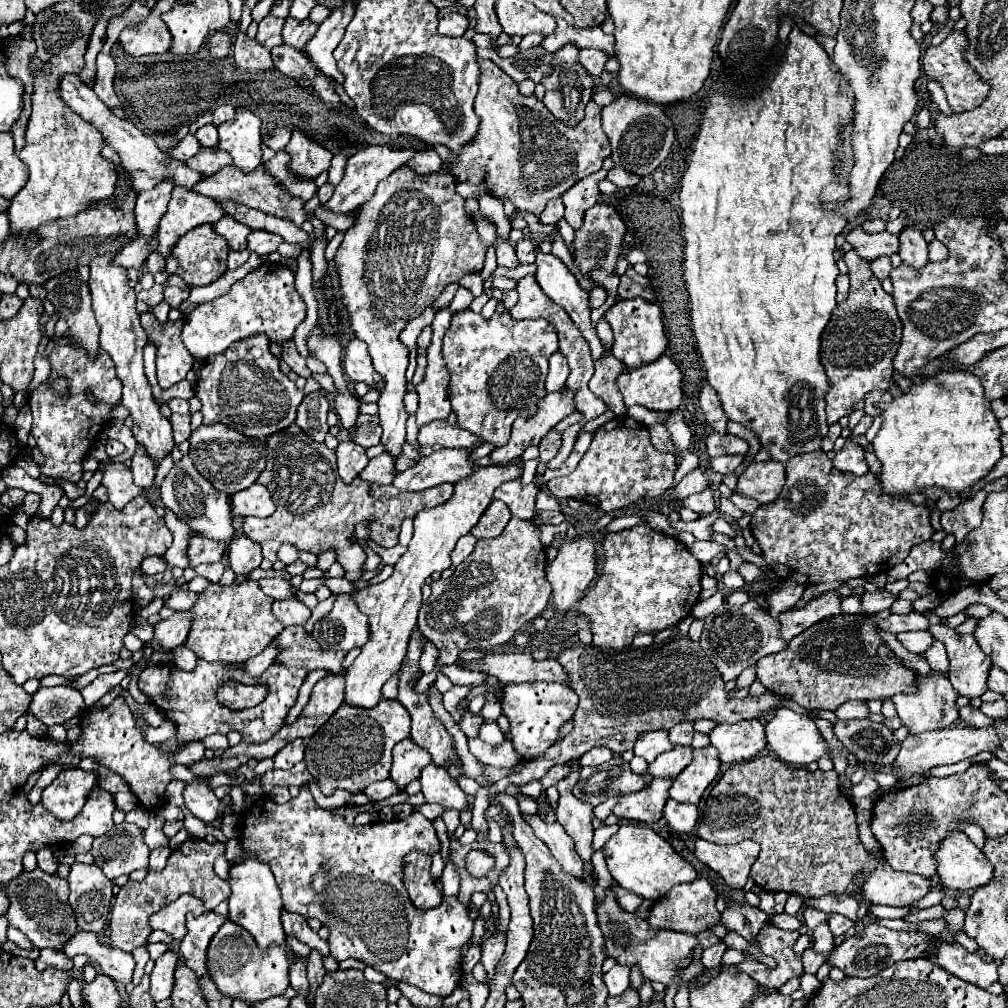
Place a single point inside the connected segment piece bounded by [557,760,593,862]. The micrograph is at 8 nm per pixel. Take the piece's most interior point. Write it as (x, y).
(574, 815)

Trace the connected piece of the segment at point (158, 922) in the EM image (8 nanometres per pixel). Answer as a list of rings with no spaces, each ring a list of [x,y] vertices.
[[[183,894],[177,900],[173,900],[171,904],[167,904],[165,908],[161,908],[159,912],[149,916],[149,926],[151,930],[163,930],[169,936],[173,936],[173,940],[181,940],[187,934],[185,928],[185,916],[187,914],[193,916],[201,916],[203,914],[203,902],[191,894]]]

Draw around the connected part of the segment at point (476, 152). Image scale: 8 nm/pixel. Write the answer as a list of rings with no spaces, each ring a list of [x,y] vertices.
[[[479,60],[479,68],[481,68],[481,80],[475,98],[475,114],[481,120],[479,130],[475,138],[469,144],[465,144],[459,154],[451,150],[455,162],[443,162],[443,164],[453,174],[455,192],[461,198],[467,200],[467,198],[479,198],[479,194],[493,194],[495,198],[501,200],[509,198],[515,204],[515,208],[539,216],[547,200],[561,196],[565,190],[569,190],[569,186],[579,182],[579,178],[597,172],[601,168],[601,162],[611,154],[609,140],[601,130],[601,106],[597,106],[591,100],[589,106],[585,108],[585,118],[575,126],[567,126],[561,120],[557,120],[535,94],[523,96],[517,84],[513,82],[513,78],[509,78],[491,60]]]

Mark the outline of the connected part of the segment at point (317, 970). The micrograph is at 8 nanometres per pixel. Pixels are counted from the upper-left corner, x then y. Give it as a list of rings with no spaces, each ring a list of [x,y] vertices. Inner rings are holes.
[[[311,950],[309,958],[307,958],[307,976],[309,976],[309,984],[311,984],[311,994],[309,994],[309,1006],[313,1002],[313,994],[317,990],[317,986],[321,984],[321,978],[325,976],[325,968],[323,968],[323,956],[319,954],[319,950]]]

